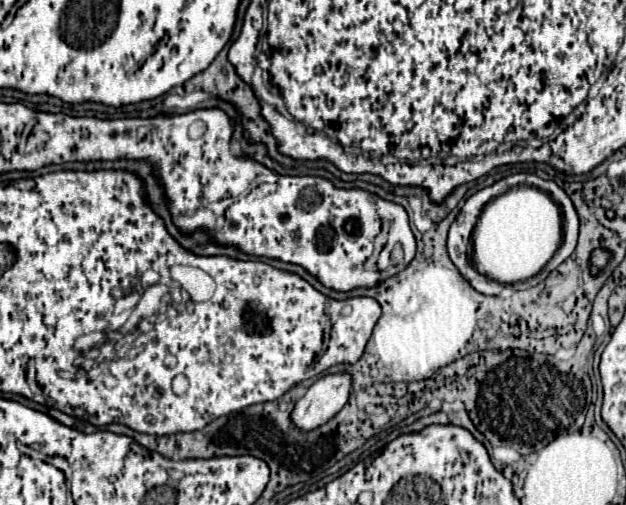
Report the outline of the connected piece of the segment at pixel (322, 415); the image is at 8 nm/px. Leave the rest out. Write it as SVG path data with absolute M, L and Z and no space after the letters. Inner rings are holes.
M347 373L325 375L317 379L307 393L295 403L291 421L301 431L313 431L325 425L347 403L351 391L351 377Z

